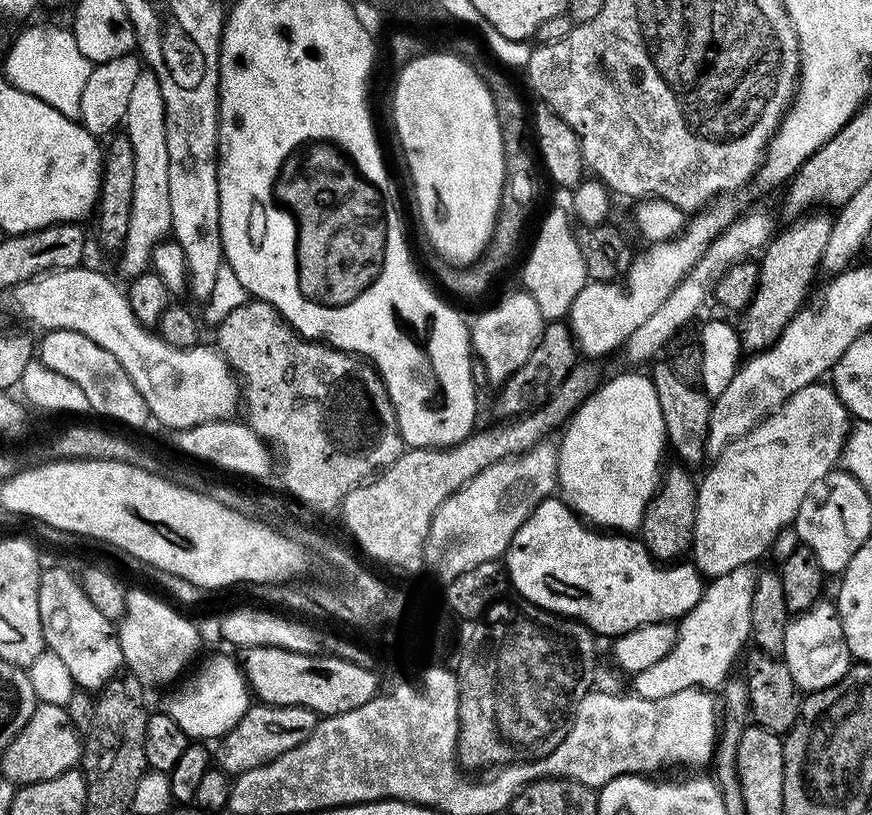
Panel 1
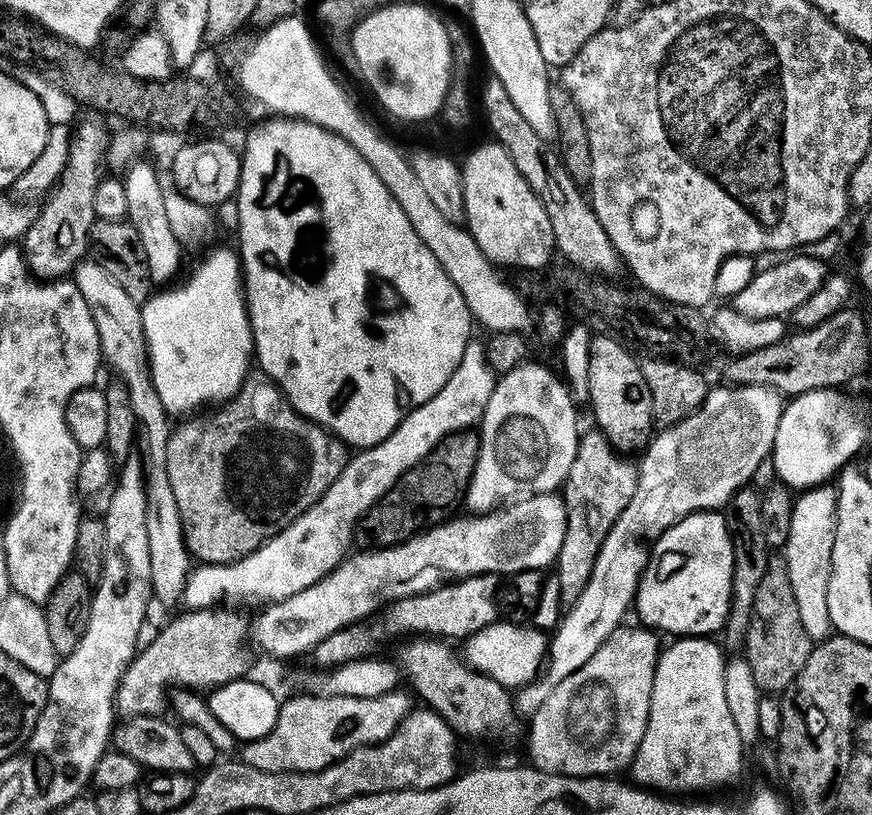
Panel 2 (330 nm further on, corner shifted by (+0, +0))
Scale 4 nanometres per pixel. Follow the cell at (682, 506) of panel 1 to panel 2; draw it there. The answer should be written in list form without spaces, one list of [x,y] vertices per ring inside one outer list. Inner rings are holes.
[[[612,334],[593,335],[590,342],[590,372],[586,403],[592,407],[595,427],[603,432],[613,448],[621,454],[643,449],[654,432],[650,386],[642,378],[640,360],[632,357]]]

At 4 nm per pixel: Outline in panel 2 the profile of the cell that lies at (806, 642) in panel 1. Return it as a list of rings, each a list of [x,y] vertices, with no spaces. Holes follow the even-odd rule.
[[[830,484],[816,485],[801,491],[796,497],[790,520],[790,536],[782,555],[790,570],[790,584],[794,589],[802,626],[814,642],[825,639],[832,630],[832,619],[827,605],[829,570],[832,568],[834,535],[837,533],[837,489]]]

